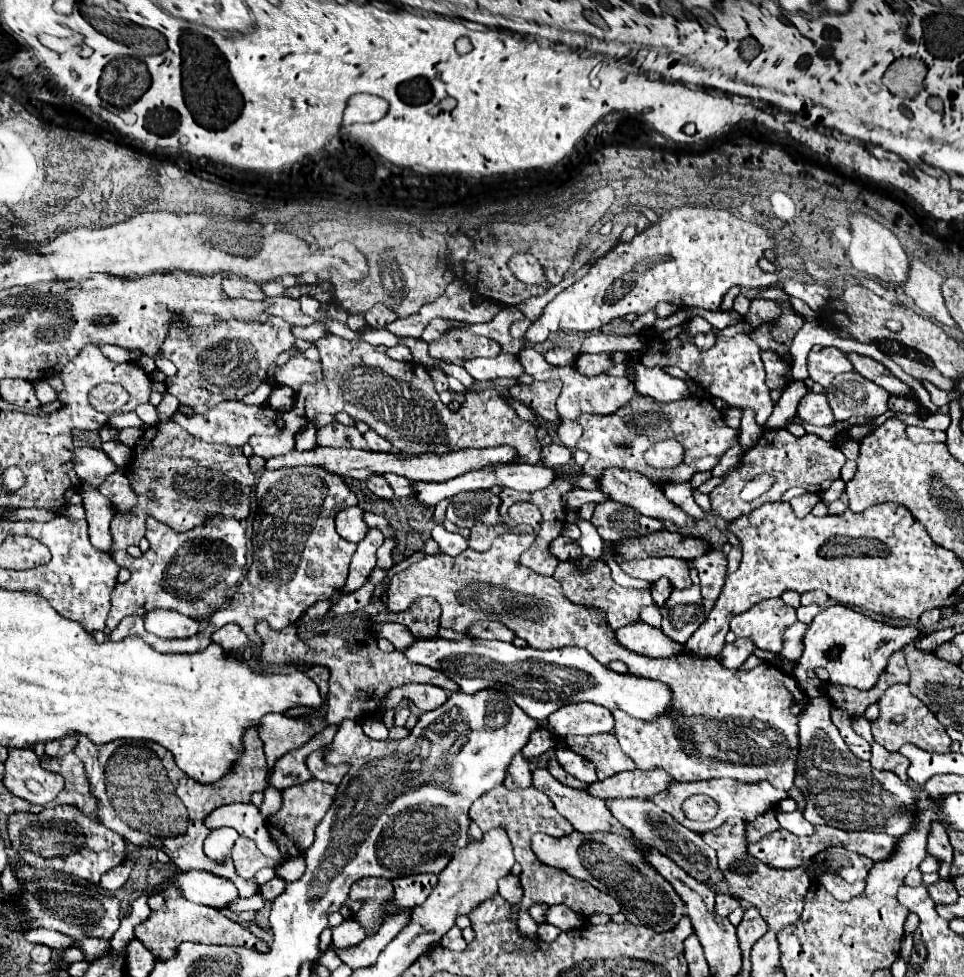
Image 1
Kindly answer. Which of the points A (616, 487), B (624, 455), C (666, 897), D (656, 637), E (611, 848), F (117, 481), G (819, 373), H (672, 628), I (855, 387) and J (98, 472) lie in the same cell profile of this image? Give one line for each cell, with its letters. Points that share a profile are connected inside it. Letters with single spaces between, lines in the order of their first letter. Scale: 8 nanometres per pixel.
A
B
C E
D
F
G
H
I
J

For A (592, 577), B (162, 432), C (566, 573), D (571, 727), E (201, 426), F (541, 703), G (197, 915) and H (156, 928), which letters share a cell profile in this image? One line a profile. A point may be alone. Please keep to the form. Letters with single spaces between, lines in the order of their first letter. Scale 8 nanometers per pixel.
A C
B
D
E
F
G H

